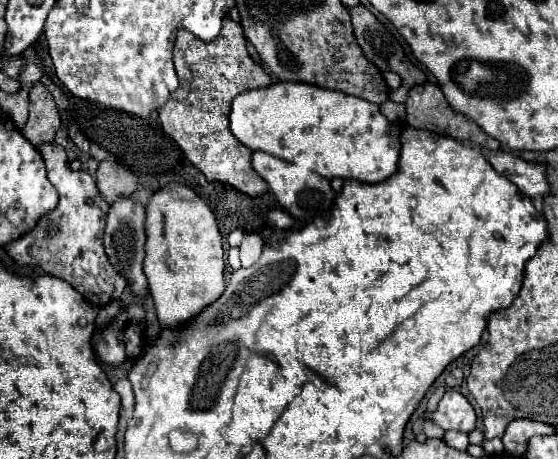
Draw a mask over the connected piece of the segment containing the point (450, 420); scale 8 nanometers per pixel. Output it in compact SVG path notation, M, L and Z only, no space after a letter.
M447 390L445 396L439 402L439 408L433 414L425 414L425 418L431 416L437 426L443 430L459 430L459 432L471 432L475 428L475 410L467 402L467 398L457 390Z

